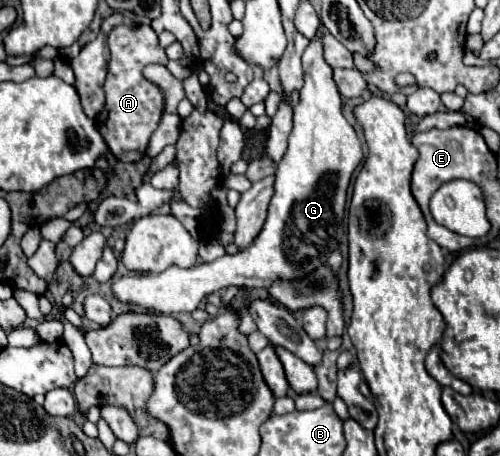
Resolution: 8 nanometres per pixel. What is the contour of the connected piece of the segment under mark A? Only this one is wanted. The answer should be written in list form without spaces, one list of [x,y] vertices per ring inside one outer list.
[[[114,26],[108,34],[110,62],[108,62],[108,78],[104,84],[106,90],[106,106],[104,114],[96,116],[96,128],[106,140],[110,152],[120,162],[138,162],[146,154],[148,140],[152,132],[158,128],[160,116],[164,112],[164,90],[148,82],[142,76],[142,68],[146,64],[168,64],[168,56],[158,42],[152,26]]]

